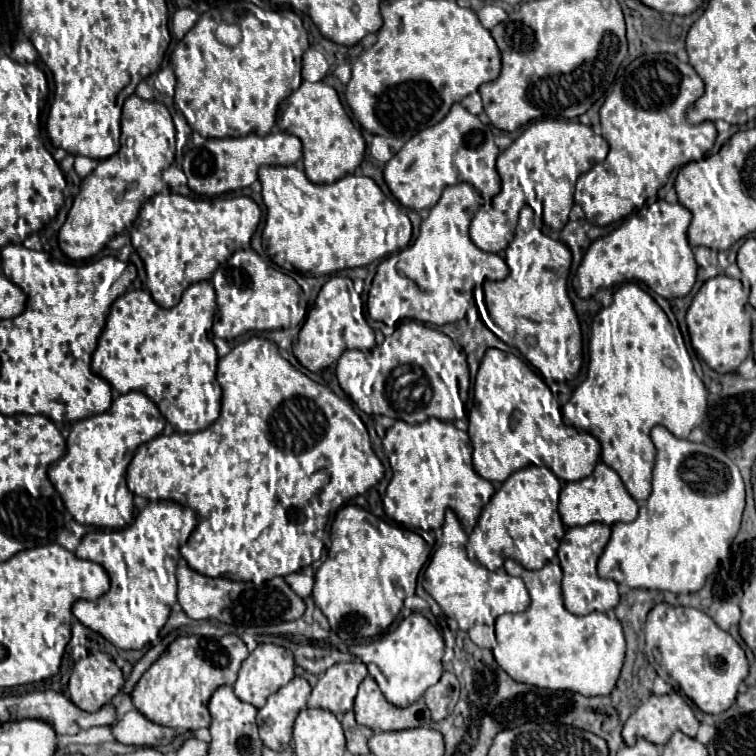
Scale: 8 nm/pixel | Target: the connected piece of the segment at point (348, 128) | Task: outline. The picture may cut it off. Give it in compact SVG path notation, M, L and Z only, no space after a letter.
M302 82L302 86L280 105L276 123L280 130L300 138L304 146L304 172L316 184L332 184L352 174L364 158L366 142L362 134L342 108L336 90L324 82Z

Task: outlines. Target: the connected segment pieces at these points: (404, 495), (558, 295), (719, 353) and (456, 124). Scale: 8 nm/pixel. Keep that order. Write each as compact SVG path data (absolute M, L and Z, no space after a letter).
M436 418L414 426L396 420L386 431L382 445L393 471L383 507L394 522L410 530L436 530L442 526L446 510L452 508L462 528L468 534L474 530L482 508L494 494L494 486L474 470L472 444L466 432L458 430L452 422L440 422Z
M524 206L520 210L520 220L518 220L518 226L516 226L516 232L514 232L514 240L510 242L510 246L506 250L500 253L490 253L498 254L506 266L508 266L508 276L504 280L484 280L482 284L478 284L473 290L473 296L475 300L476 307L478 309L479 315L486 327L492 331L498 338L500 338L506 344L514 346L520 350L521 355L542 374L544 380L554 380L554 382L564 382L564 380L572 380L578 372L580 372L580 367L582 366L582 336L580 336L580 324L578 324L578 317L568 298L568 290L566 290L566 282L568 282L568 272L570 272L570 264L572 264L572 254L568 250L566 244L558 242L558 240L552 240L550 236L546 236L540 228L540 224L536 224L536 216L534 216L534 210L530 206Z
M724 274L706 280L694 296L694 304L690 304L686 312L690 342L696 354L702 356L712 370L720 374L736 372L748 356L752 330L751 310L748 304L748 291L744 289L742 282L736 278L728 278Z
M454 104L448 116L416 136L412 136L398 154L384 168L384 180L398 203L410 210L432 208L446 186L456 182L468 182L478 188L482 198L494 198L500 188L500 176L496 170L496 158L500 150L494 144L494 134L488 124L470 114L462 104Z

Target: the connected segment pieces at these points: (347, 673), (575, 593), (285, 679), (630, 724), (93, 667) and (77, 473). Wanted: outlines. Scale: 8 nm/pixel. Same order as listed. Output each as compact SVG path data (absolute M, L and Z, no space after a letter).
M360 660L334 664L324 672L324 676L312 688L308 706L324 708L334 714L344 714L352 710L358 686L366 676L368 670Z
M594 522L586 526L568 528L558 546L558 558L560 558L562 572L564 572L564 580L562 580L564 606L568 612L576 616L586 616L590 612L608 612L616 608L616 604L620 602L618 584L614 580L600 578L596 572L596 562L600 554L604 552L608 540L610 540L610 526Z
M258 644L258 648L242 662L234 694L256 708L266 704L266 698L294 678L292 652L278 644Z
M670 692L670 694L664 694L664 696L650 696L642 706L638 706L638 710L626 720L624 728L622 728L622 738L626 742L626 746L634 746L638 738L646 738L648 742L656 744L656 746L664 746L670 736L680 730L684 732L686 736L694 738L696 732L700 728L700 722L698 718L694 716L692 708L686 704L686 700L678 694L678 692Z
M92 652L74 664L68 692L78 708L96 712L110 704L122 686L124 676L114 660L104 652Z
M144 392L122 394L104 414L72 424L66 456L48 468L48 478L76 522L98 528L124 528L134 520L134 496L126 488L126 468L136 448L162 434L164 424L166 418Z

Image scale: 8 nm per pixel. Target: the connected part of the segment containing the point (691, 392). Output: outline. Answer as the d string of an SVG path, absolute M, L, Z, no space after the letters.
M635 283L622 284L614 294L612 304L596 314L588 350L590 360L586 380L573 391L568 403L562 407L563 422L600 440L602 462L616 470L632 498L638 504L644 504L652 488L652 469L656 454L650 440L650 430L660 424L674 436L686 438L692 428L702 424L707 415L708 390L694 372L689 351L682 353L682 348L678 350L672 324L664 310L648 292L644 292Z

